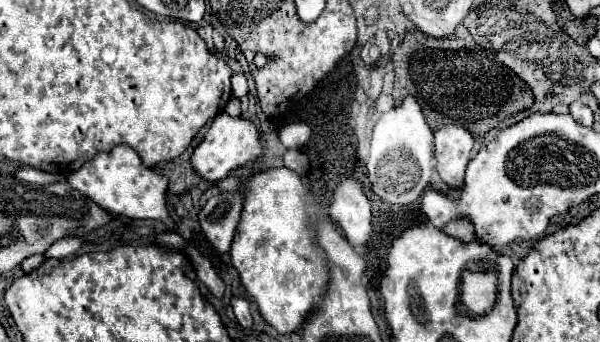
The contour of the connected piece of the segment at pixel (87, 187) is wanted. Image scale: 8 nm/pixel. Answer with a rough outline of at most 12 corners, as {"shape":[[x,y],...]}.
{"shape":[[115,146],[67,180],[113,215],[173,220],[167,178]]}

